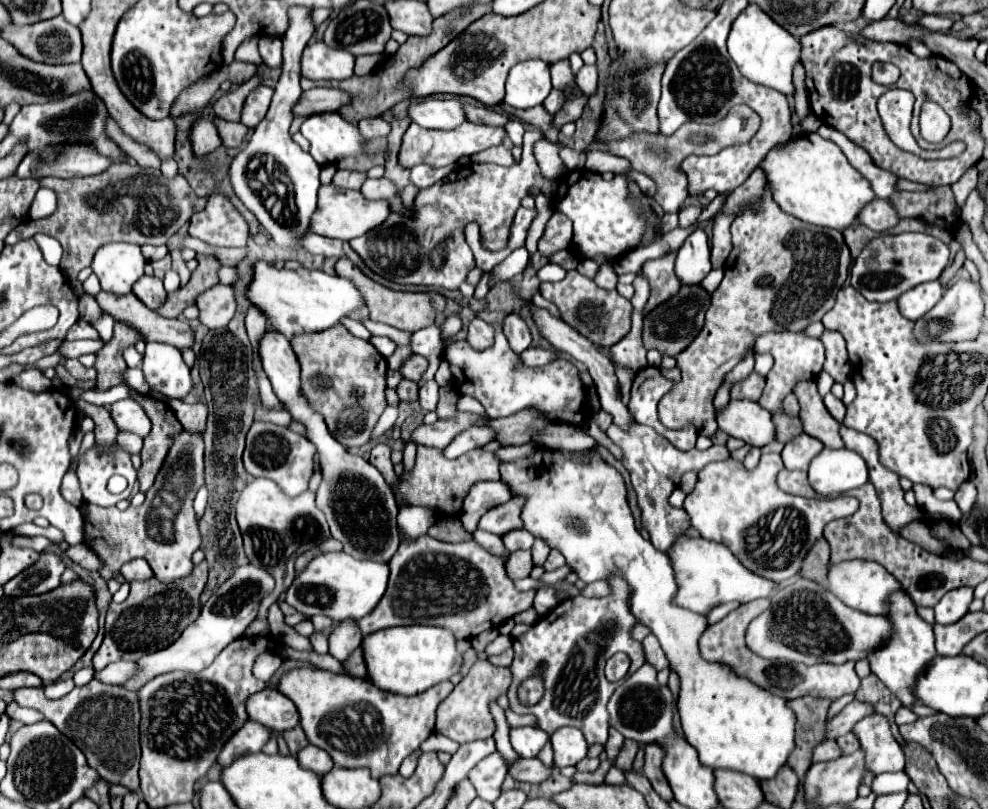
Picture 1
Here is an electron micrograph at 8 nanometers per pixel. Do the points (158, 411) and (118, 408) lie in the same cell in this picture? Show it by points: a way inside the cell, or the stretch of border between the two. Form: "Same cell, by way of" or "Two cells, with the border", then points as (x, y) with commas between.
Two cells, with the border (131, 397), (134, 400), (137, 400), (145, 408), (146, 414), (148, 415), (148, 418), (151, 420), (150, 433), (143, 439)

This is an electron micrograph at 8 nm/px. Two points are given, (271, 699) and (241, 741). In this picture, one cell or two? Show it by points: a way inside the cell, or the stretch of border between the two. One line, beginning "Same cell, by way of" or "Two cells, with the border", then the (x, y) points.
Two cells, with the border (249, 719), (254, 720), (254, 722), (263, 724), (272, 732)

